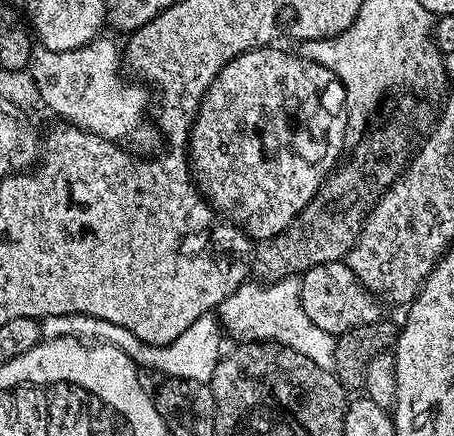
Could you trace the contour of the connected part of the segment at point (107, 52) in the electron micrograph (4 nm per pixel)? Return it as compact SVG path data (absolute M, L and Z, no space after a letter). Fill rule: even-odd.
M98 37L79 49L66 51L38 46L27 71L33 74L38 97L58 115L58 120L104 139L122 141L144 129L145 110L151 107L151 91L148 86L121 76L122 52L118 44L116 47L105 38Z

